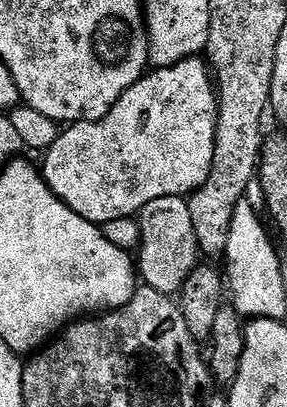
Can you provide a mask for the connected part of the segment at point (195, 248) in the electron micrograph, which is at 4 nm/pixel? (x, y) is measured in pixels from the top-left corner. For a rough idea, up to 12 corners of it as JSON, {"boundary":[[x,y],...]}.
{"boundary":[[183,197],[139,214],[139,277],[180,294],[199,264]]}

